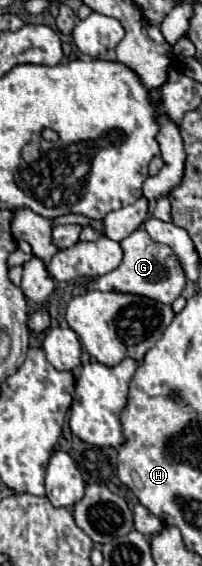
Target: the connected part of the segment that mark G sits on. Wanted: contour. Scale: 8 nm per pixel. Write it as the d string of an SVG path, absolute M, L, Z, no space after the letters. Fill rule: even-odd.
M142 227L136 229L132 235L128 235L126 239L122 239L120 245L122 245L122 251L124 251L122 263L114 271L90 279L86 283L88 291L98 289L98 291L132 293L132 295L142 295L142 297L160 301L164 305L172 305L172 301L182 293L182 289L186 285L182 265L180 265L178 257L172 253L172 249L168 245L152 241L150 235Z

